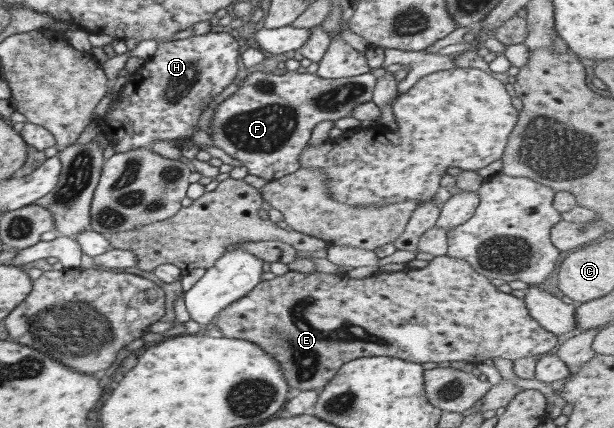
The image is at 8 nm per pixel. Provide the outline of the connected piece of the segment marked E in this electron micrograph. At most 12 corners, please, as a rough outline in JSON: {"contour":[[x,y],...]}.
{"contour":[[466,260],[288,271],[212,325],[290,388],[350,360],[517,360],[557,346]]}

